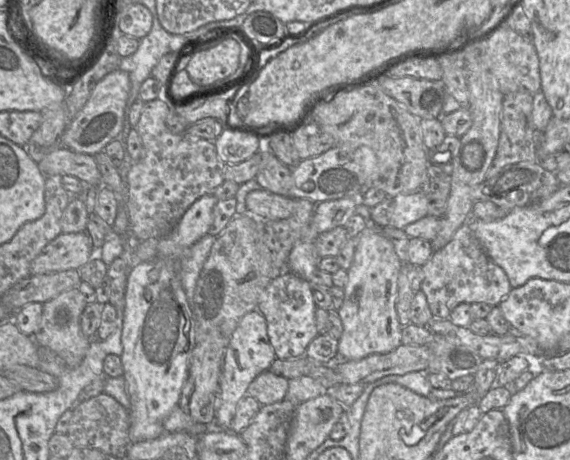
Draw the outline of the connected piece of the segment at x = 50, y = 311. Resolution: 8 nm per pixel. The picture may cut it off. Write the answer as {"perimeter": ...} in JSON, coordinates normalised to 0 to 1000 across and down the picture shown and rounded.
{"perimeter":[[[125,626],[105,637],[93,650],[75,661],[75,676],[67,713],[61,726],[56,730],[67,752],[84,754],[95,763],[104,776],[111,780],[114,791],[125,800],[135,798],[144,787],[160,743],[160,737],[144,724],[140,711],[140,691],[151,663],[153,659],[147,650],[147,643],[137,626]]]}

